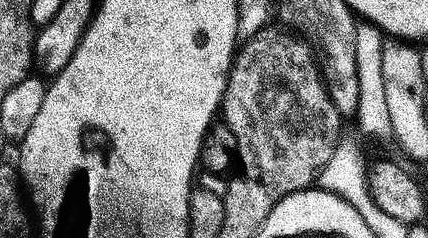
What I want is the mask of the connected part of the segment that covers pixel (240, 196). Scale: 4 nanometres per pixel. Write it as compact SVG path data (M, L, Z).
M264 29L249 39L246 47L241 47L222 100L221 117L226 117L224 124L236 138L242 138L242 146L246 146L246 166L250 166L250 178L246 178L246 182L238 182L238 186L232 186L234 190L227 185L224 190L230 195L230 214L234 214L234 218L264 218L262 214L268 217L266 210L274 211L270 202L274 202L274 198L282 202L288 196L286 190L295 194L311 189L321 179L322 170L328 168L344 138L344 119L329 98L326 79L320 66L318 70L314 63L311 47L301 37L278 30Z

